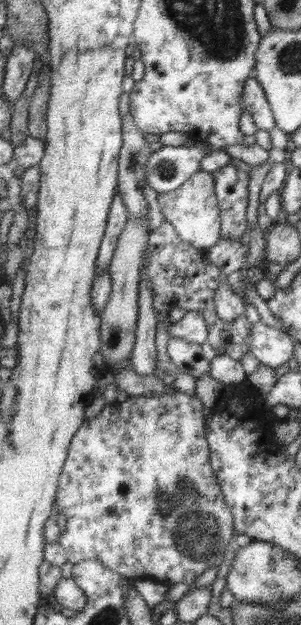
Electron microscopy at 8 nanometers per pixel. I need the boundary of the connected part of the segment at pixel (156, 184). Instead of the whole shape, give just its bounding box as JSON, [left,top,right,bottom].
[143,145,204,194]

